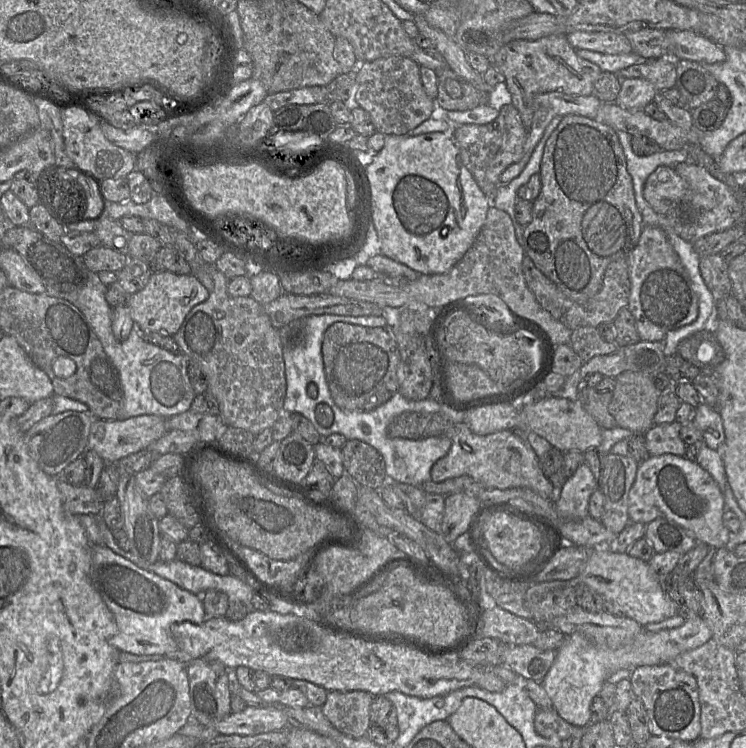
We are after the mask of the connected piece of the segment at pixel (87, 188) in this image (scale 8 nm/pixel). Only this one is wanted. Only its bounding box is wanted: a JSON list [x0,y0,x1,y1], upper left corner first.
[36,165,107,224]

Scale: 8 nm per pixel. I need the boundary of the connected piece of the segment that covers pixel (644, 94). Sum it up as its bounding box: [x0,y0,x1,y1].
[616,78,659,110]

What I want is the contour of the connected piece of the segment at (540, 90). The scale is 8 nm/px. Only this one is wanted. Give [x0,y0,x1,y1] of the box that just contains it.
[488,35,602,130]

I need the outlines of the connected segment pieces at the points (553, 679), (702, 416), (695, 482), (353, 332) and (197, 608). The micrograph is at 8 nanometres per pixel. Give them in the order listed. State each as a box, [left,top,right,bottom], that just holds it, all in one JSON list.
[[541,616,712,727],[690,403,725,450],[629,454,730,548],[322,323,400,411],[90,545,206,656]]

